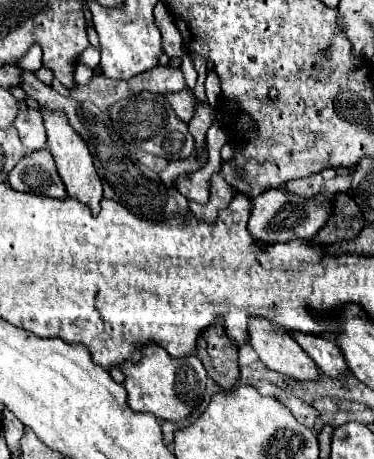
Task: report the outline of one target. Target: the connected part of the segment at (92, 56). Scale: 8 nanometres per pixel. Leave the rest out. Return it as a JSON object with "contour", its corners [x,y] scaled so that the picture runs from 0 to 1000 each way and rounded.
{"contour":[[[238,100],[227,113],[217,113],[211,135],[238,144],[238,148],[259,148],[265,144],[265,109],[254,109],[249,100]]]}

